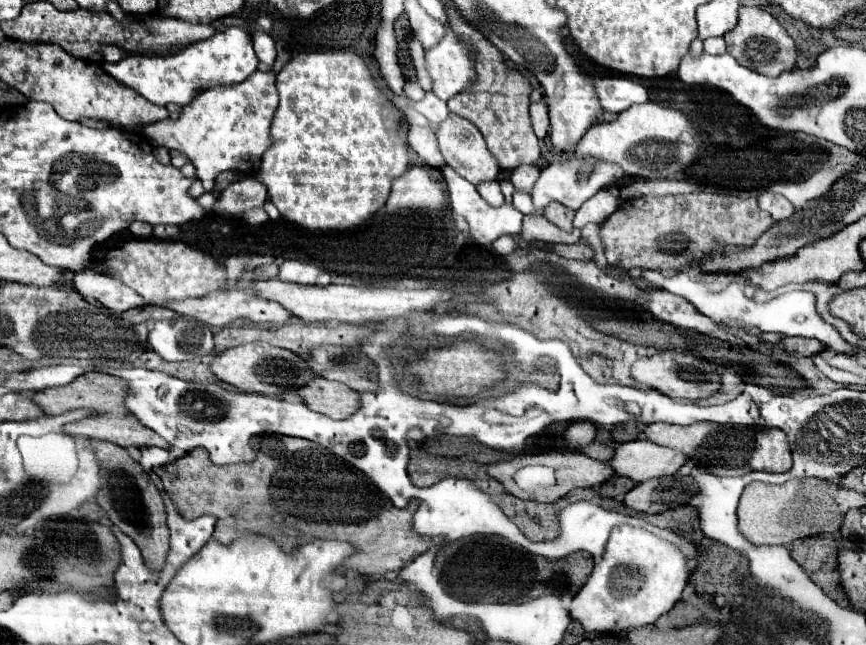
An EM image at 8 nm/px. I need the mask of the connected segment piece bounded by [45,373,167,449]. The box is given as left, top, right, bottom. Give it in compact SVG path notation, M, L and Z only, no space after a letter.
M85 373L65 387L53 387L53 411L45 411L45 413L47 415L61 415L65 411L87 407L93 411L93 417L67 425L65 427L67 433L83 435L89 439L111 441L119 447L139 447L141 449L141 447L155 445L155 447L165 449L167 441L159 433L151 431L149 427L143 427L143 423L139 423L131 413L127 413L125 397L127 397L127 383L123 379L113 377L113 375L103 375L103 373Z

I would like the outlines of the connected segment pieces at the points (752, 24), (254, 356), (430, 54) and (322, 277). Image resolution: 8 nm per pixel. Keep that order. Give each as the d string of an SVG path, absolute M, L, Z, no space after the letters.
M739 7L739 21L735 29L725 33L725 41L727 41L727 53L733 55L741 65L771 77L795 69L799 57L795 41L789 37L783 25L761 7Z
M245 343L227 349L225 353L213 359L211 371L217 375L217 379L237 387L239 391L251 391L263 395L283 395L287 391L297 391L299 387L307 385L311 379L317 377L315 371L311 371L307 359L289 349L273 347L269 343Z
M449 27L443 41L425 51L425 61L433 79L433 93L443 101L463 91L475 79L473 47L461 43Z
M288 259L279 267L279 279L297 285L329 285L331 273L325 268L298 259Z

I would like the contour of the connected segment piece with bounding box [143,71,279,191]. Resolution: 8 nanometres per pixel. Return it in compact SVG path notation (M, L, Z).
M255 71L243 83L231 87L215 87L199 93L187 107L183 107L177 121L165 119L143 127L145 137L155 147L177 149L189 157L197 169L197 177L205 191L213 191L215 177L221 171L239 171L247 177L257 175L261 155L271 145L269 127L279 105L275 87L275 73Z

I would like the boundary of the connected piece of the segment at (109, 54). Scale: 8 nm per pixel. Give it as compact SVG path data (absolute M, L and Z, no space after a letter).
M103 45L103 47L101 47L101 53L103 53L103 59L105 59L107 63L115 63L115 61L123 59L125 55L129 55L129 53L125 53L121 47L117 47L117 45Z

